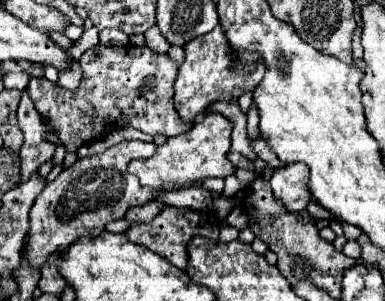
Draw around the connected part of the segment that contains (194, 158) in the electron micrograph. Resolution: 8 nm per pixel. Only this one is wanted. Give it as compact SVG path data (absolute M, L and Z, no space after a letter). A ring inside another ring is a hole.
M207 113L201 123L195 123L187 133L169 137L163 145L157 147L155 155L141 161L129 163L129 173L137 175L141 185L153 189L185 189L207 177L229 177L235 173L235 167L227 161L231 149L231 121L219 113Z

